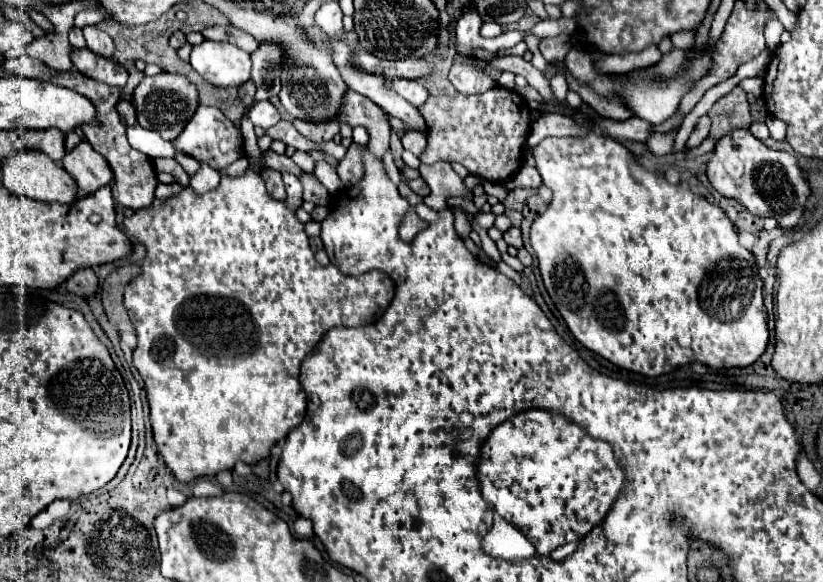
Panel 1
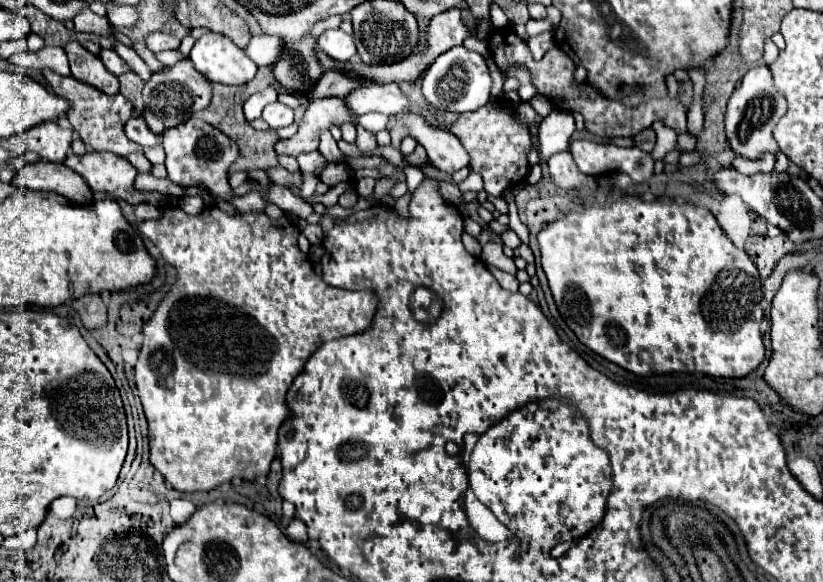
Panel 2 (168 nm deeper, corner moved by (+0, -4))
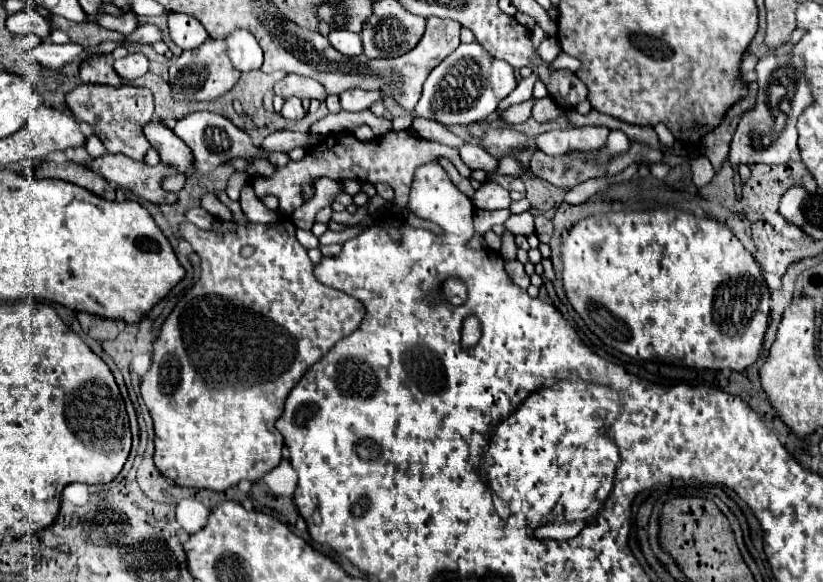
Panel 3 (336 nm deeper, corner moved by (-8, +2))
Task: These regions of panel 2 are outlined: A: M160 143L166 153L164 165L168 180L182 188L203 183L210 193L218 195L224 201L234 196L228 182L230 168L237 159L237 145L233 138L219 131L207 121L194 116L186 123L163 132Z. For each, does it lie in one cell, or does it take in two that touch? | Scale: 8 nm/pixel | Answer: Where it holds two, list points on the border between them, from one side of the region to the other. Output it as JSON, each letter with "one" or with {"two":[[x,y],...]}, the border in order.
{"A":"one"}

